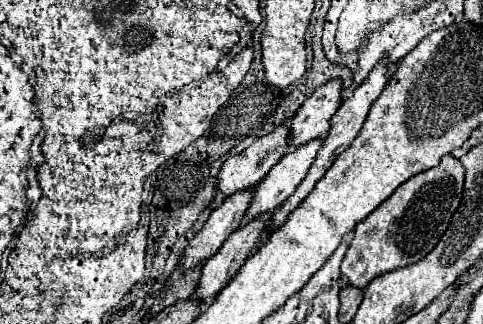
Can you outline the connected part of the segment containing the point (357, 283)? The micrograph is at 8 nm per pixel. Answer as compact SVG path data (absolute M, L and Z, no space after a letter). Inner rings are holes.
M444 155L436 167L402 183L402 187L398 187L398 191L378 207L378 211L372 211L370 217L356 225L340 273L350 285L364 289L374 277L424 259L436 247L450 223L450 217L458 209L462 187L464 167L452 155Z

